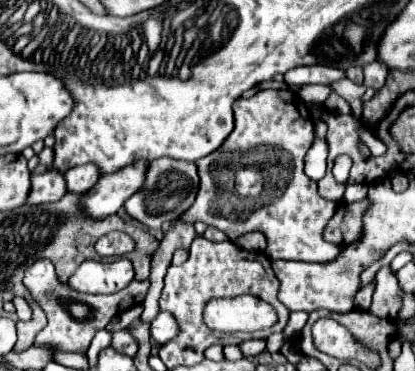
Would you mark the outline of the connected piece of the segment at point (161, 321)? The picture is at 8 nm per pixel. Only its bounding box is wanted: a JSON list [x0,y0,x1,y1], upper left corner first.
[151,311,177,343]

